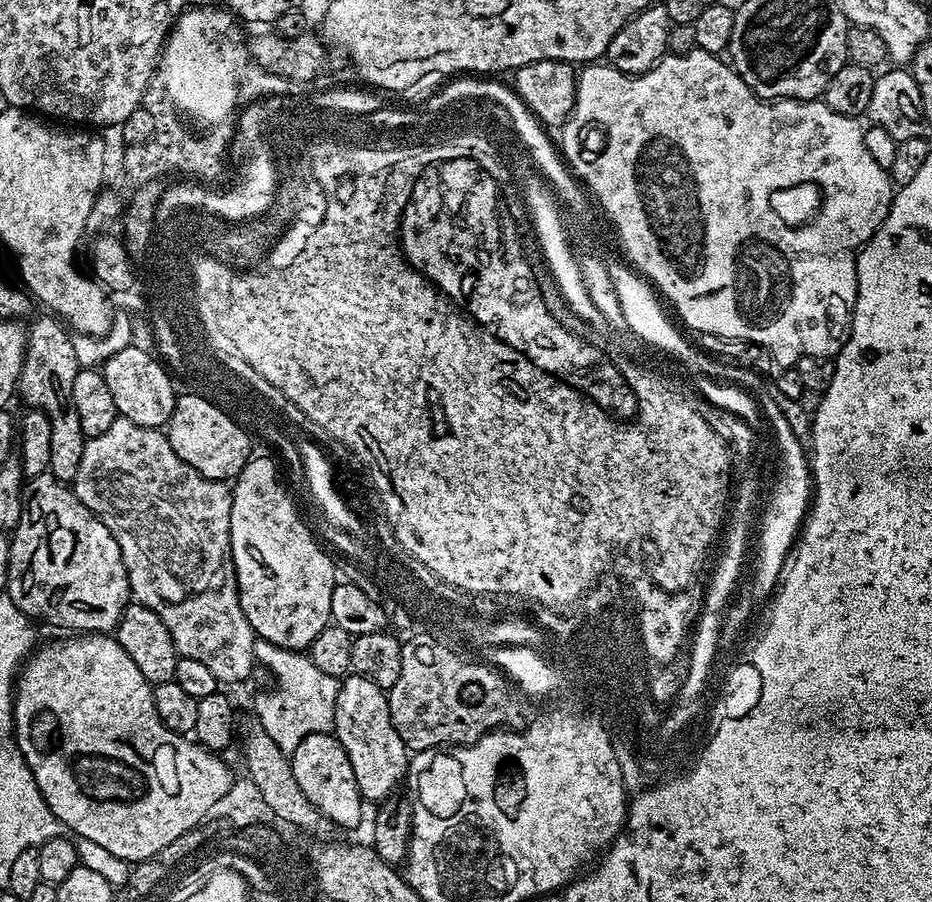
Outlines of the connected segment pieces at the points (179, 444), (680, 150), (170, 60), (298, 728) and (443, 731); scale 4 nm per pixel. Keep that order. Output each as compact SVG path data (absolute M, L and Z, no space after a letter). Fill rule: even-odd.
M177 395L176 409L167 422L166 435L170 446L174 446L174 454L178 454L182 462L194 466L198 474L211 480L231 481L240 475L250 459L249 433L219 405L204 396Z
M694 51L687 52L684 56L665 55L663 60L644 72L641 76L625 76L623 72L613 68L607 62L592 62L587 66L581 67L578 72L576 81L576 105L572 113L568 115L568 120L563 124L563 131L560 138L558 136L558 148L561 153L566 154L567 163L570 165L572 172L586 185L587 190L594 197L595 203L604 207L604 212L608 215L610 223L616 227L616 232L620 235L620 244L624 247L627 259L630 261L633 269L639 270L655 287L658 289L659 295L665 301L676 307L678 315L684 319L683 327L685 329L693 328L696 332L705 332L708 336L721 336L721 341L727 342L730 338L738 338L739 340L749 340L755 344L760 344L767 352L772 353L772 359L776 361L779 367L788 370L791 369L803 356L813 356L814 359L823 360L825 358L835 358L839 354L841 346L848 338L848 330L852 322L852 312L856 308L856 257L861 248L871 240L872 235L882 226L882 222L888 217L888 211L892 209L892 201L894 199L894 185L892 177L888 175L888 169L878 166L878 162L874 162L870 150L866 150L866 142L864 141L864 128L861 121L854 116L843 116L834 110L830 110L820 100L761 100L760 97L753 94L750 86L746 86L746 82L742 82L742 78L732 67L731 63L724 64L719 55ZM568 132L573 132L576 136L592 136L583 144L582 141L576 140L572 144L572 136ZM596 136L604 136L604 144L600 144L600 140Z
M187 9L177 17L161 49L153 76L160 80L158 72L164 72L168 80L168 92L196 116L208 116L208 120L220 120L228 108L232 108L232 96L236 96L236 76L244 68L244 56L249 54L247 37L241 23L225 9Z
M257 639L256 659L268 667L276 685L272 692L264 692L256 700L255 719L264 727L266 734L274 738L278 750L290 754L310 734L331 733L336 727L334 710L340 685L337 677L322 674L307 655L288 648L279 648L270 642Z
M409 635L402 644L402 670L398 682L387 689L388 709L394 722L394 730L402 738L404 747L412 752L424 752L428 748L437 750L445 746L473 744L486 733L499 729L508 716L508 686L510 680L494 667L471 667L461 663L455 656L436 647L428 636Z

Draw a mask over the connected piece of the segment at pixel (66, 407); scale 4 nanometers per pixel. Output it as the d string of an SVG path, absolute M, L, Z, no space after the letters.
M43 314L27 329L27 344L25 346L24 367L21 370L18 383L18 396L25 400L27 407L47 413L52 427L52 449L50 450L50 471L52 475L65 482L75 481L78 466L82 462L85 434L82 424L78 422L78 412L74 410L72 387L74 378L79 374L82 361L76 357L76 344L71 340L69 329L55 315Z

